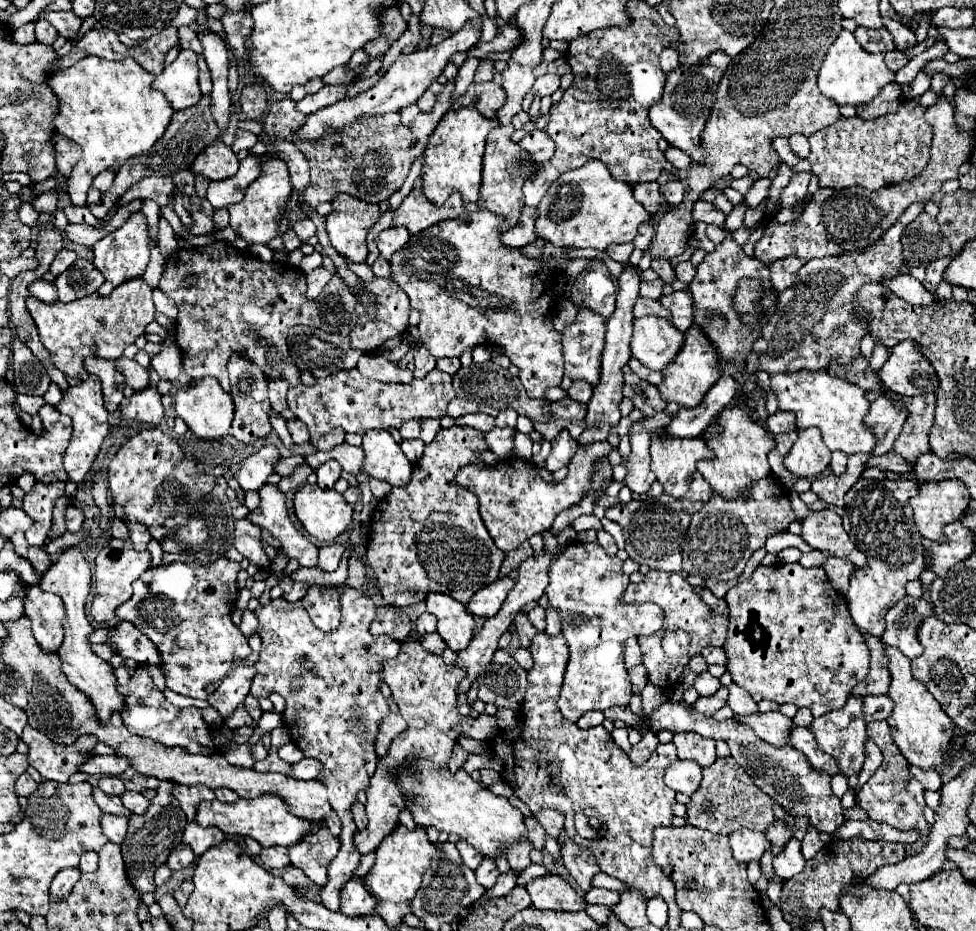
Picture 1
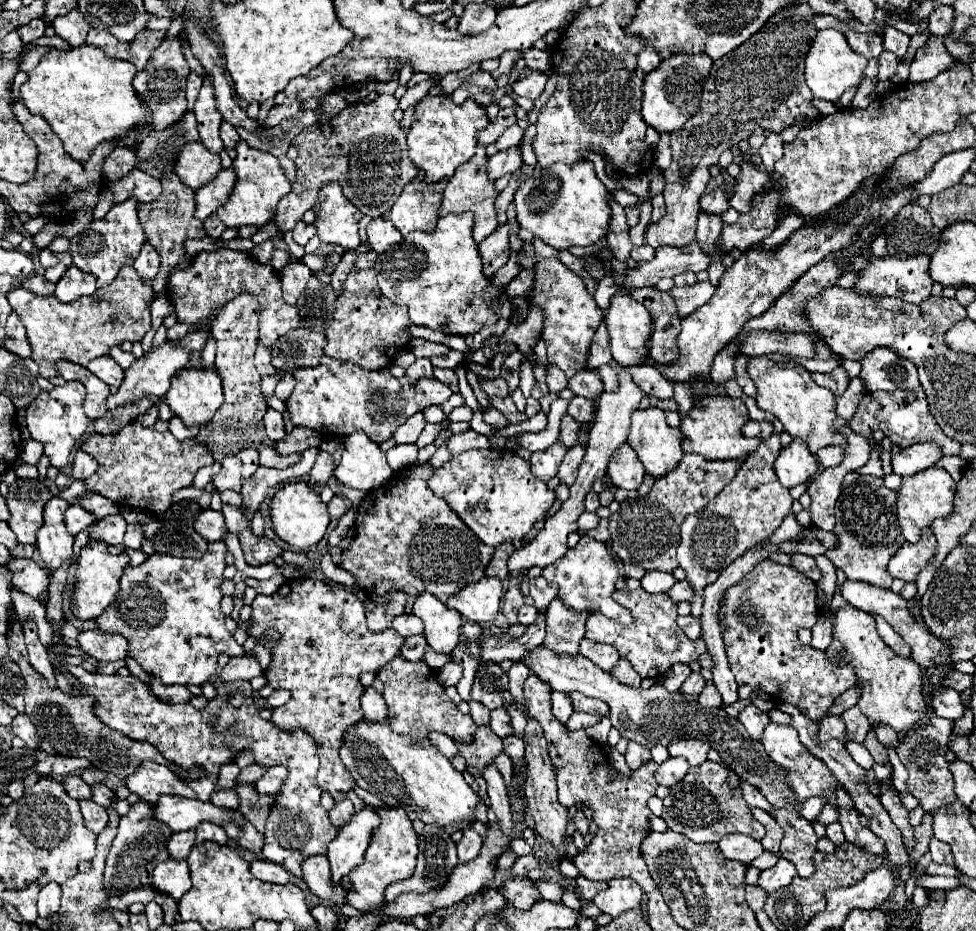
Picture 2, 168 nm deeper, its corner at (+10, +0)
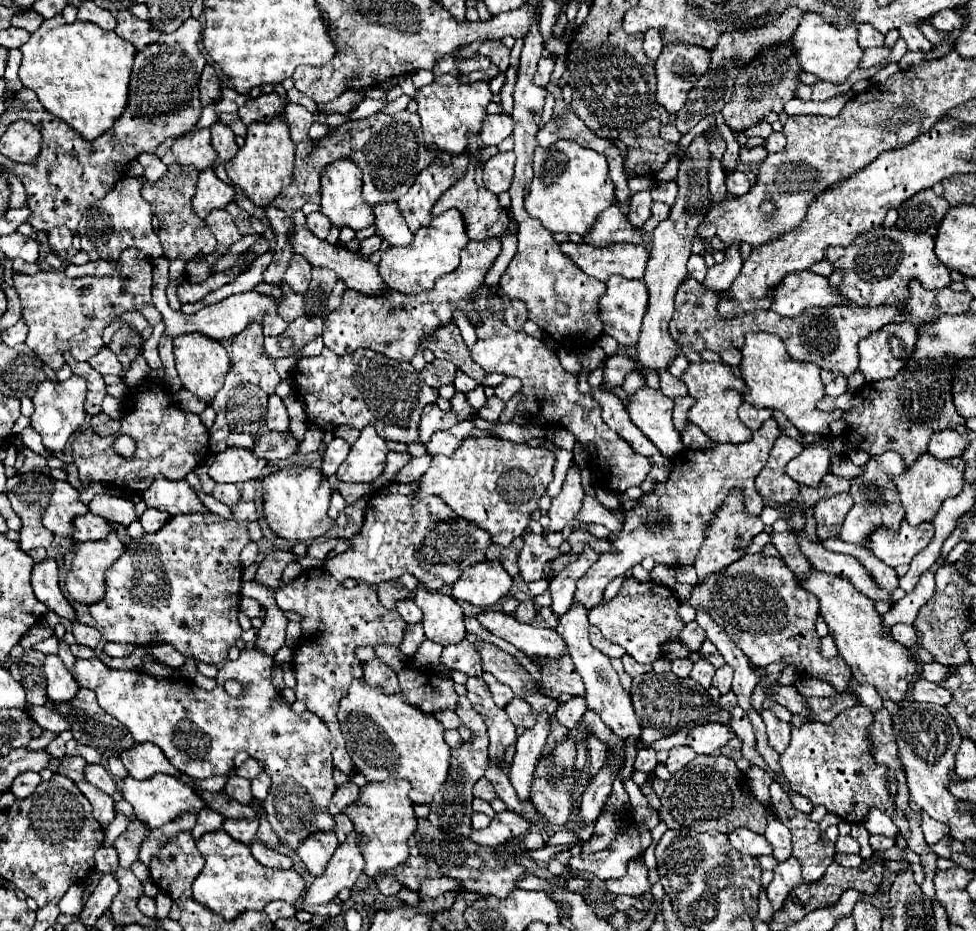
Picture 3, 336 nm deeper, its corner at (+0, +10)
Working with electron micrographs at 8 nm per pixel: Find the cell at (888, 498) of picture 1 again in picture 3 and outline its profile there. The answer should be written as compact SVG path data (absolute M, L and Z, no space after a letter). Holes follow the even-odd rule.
M871 459L865 467L863 473L859 477L853 479L851 483L851 497L855 501L855 505L851 507L851 511L845 517L843 529L839 533L839 539L847 541L847 543L855 543L855 545L863 545L867 547L867 533L871 533L871 529L877 529L879 525L887 525L889 529L897 529L901 525L901 521L905 519L905 511L897 493L897 487L893 485L893 481L887 475L887 467L883 469L881 463L877 463L875 459Z

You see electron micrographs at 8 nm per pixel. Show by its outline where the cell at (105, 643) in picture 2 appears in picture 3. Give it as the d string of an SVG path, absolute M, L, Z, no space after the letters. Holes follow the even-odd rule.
M79 621L73 623L73 635L75 635L77 645L89 647L89 649L95 649L95 647L99 645L99 639L101 639L101 633L99 633L95 627L83 625L83 623L79 623Z

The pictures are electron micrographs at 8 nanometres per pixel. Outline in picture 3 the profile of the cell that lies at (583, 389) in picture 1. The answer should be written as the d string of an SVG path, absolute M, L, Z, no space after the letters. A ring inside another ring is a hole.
M613 355L613 357L607 357L605 361L605 379L603 383L605 385L623 385L625 377L633 371L637 371L639 365L633 357L629 355Z

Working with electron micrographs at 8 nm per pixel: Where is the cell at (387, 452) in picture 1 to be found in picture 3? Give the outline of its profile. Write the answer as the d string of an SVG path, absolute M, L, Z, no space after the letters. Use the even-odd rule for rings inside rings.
M367 425L353 443L349 457L337 469L337 479L345 483L371 483L385 467L387 445L375 427Z

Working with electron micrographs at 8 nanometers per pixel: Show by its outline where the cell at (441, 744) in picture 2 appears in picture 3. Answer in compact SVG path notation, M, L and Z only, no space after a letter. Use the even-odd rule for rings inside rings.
M451 709L439 711L435 717L443 723L443 727L445 727L445 729L457 729L457 727L461 725L461 719L459 719L459 717L455 715L455 711L451 711Z

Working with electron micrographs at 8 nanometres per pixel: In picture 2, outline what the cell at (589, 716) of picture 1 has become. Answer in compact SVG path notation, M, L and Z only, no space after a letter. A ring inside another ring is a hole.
M573 713L571 719L567 721L567 729L575 731L575 729L587 729L591 725L595 725L599 721L599 717L589 715L589 713Z

